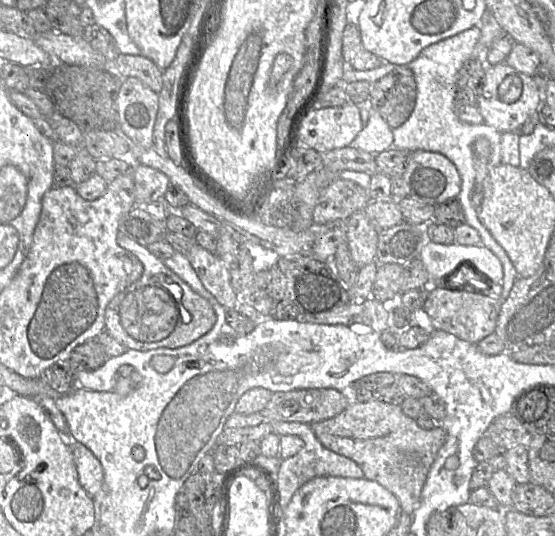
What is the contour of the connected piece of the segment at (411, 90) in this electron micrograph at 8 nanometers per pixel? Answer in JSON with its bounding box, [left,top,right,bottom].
[369,65,417,130]

